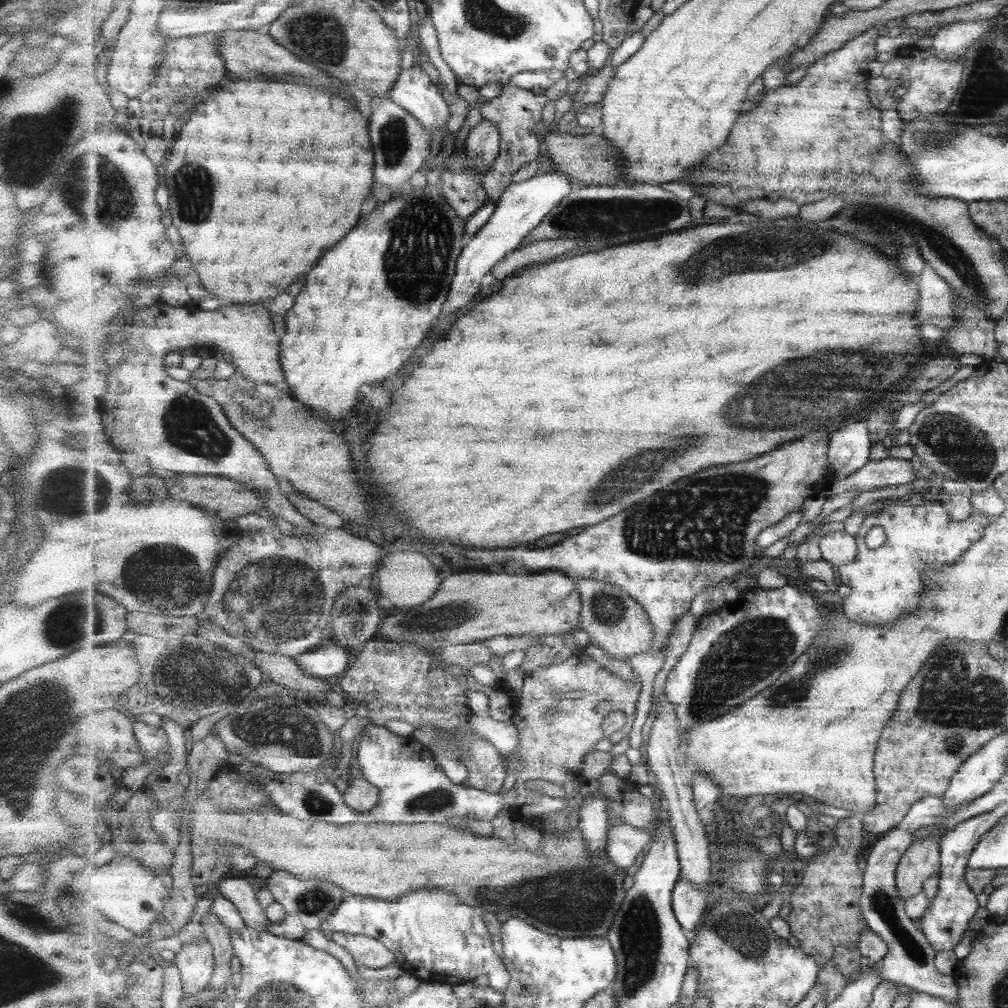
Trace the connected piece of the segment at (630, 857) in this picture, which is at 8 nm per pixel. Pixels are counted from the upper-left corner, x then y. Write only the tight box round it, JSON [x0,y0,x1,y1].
[606,823,652,874]

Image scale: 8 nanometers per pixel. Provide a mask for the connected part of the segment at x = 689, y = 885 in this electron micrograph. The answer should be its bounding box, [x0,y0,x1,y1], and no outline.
[673,879,709,938]

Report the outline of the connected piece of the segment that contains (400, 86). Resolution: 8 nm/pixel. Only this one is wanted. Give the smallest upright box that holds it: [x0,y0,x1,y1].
[390,64,451,134]

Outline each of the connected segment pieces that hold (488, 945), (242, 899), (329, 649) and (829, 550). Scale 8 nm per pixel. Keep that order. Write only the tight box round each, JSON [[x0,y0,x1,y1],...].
[[319,889,512,995],[219,876,272,931],[296,642,349,678],[820,531,857,567]]

